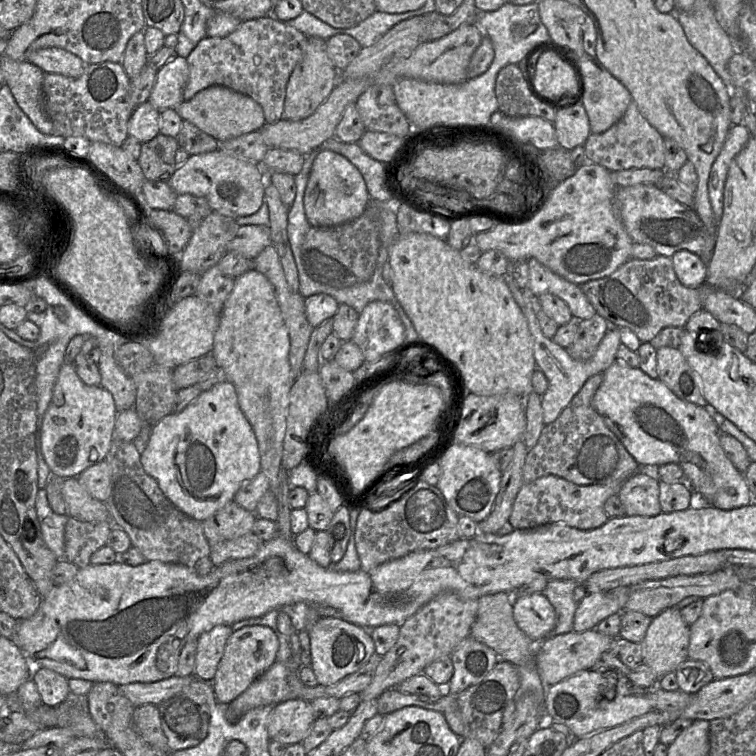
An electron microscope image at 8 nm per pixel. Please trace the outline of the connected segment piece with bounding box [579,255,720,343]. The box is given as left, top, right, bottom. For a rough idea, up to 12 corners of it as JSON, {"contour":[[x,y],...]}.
{"contour":[[671,257],[629,259],[580,286],[596,313],[648,342],[720,290],[680,283]]}

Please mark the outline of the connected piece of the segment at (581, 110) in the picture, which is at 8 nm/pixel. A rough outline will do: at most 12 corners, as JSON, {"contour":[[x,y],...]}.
{"contour":[[583,102],[556,111],[560,147],[584,145],[591,130]]}

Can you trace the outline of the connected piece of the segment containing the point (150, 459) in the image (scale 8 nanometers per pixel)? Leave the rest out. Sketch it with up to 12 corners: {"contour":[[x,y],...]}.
{"contour":[[234,385],[153,425],[141,464],[203,522],[261,471]]}

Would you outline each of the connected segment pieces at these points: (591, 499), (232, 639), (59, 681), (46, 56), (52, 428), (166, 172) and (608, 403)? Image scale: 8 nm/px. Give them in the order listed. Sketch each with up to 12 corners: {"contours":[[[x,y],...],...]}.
{"contours":[[[554,475],[522,485],[514,529],[608,521],[621,485],[577,485]],[[268,626],[234,630],[212,680],[228,704],[276,661]],[[35,667],[31,679],[43,705],[58,706],[71,693],[68,679]],[[58,47],[42,48],[27,61],[45,73],[79,77],[86,64]],[[74,364],[58,373],[41,428],[52,475],[77,477],[114,439],[113,396]],[[157,134],[141,144],[147,180],[168,182],[176,170],[177,137]],[[617,360],[593,408],[641,469],[754,501],[705,408]]]}

